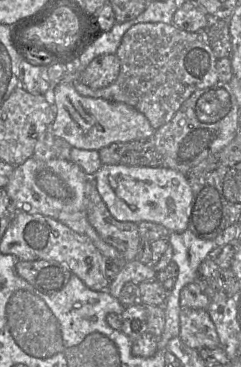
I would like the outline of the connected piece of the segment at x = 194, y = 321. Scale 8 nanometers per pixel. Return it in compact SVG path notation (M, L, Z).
M181 308L179 317L179 337L186 346L196 350L220 346L215 325L206 310Z

